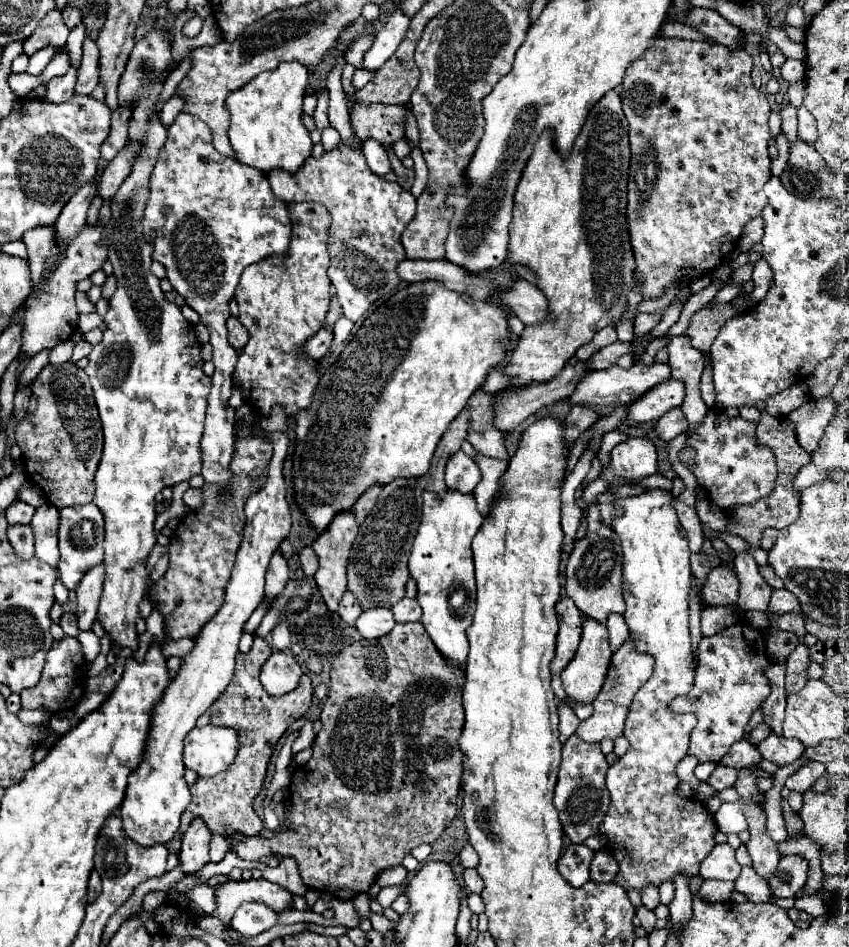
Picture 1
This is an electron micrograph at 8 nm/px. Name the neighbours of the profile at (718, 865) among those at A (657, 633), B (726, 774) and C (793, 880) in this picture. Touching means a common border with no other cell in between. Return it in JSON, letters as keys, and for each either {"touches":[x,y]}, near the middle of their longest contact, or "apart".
{"A":{"touches":[705,857]},"B":"apart","C":"apart"}

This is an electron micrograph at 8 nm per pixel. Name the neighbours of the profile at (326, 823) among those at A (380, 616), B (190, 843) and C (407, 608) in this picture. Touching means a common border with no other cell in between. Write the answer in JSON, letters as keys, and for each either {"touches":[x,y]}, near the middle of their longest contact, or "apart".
{"A":{"touches":[380,636]},"B":"apart","C":{"touches":[408,622]}}

